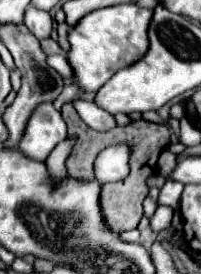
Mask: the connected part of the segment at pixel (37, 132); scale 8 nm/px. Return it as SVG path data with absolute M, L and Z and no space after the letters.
M40 104L30 116L30 124L20 140L20 150L32 160L44 162L54 144L68 136L62 114L52 104Z

